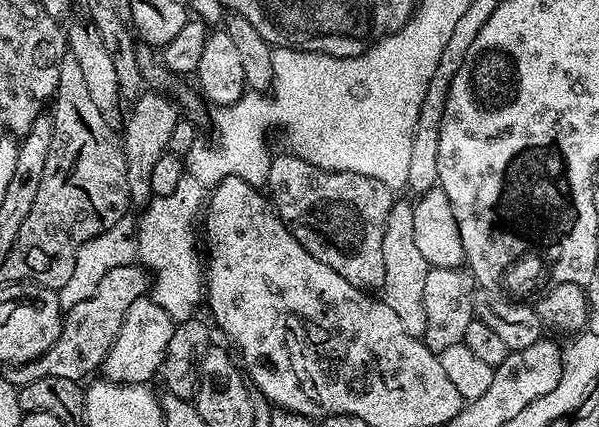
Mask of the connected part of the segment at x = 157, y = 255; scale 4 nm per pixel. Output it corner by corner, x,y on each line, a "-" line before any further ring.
187,172
183,180
179,180
175,192
167,196
154,196
149,199
147,205
140,211
136,219
136,242
137,258
140,265
144,266
151,275
151,297
167,316
171,316
174,323
186,322
188,318
194,317
198,313
197,305
203,302
203,264
197,260
193,252
193,232
189,228
189,217
193,214
193,209
197,206
197,201
201,198
201,182
193,175
193,172

